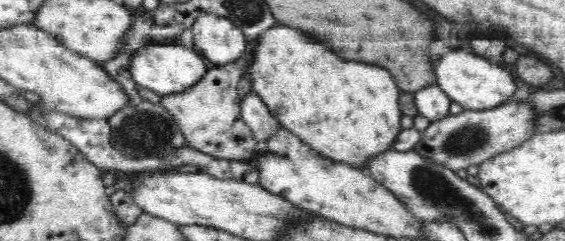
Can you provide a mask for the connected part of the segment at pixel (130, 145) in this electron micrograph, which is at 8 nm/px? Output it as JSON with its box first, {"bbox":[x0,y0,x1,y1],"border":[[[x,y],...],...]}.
{"bbox":[100,53,190,160],"border":[[[122,53],[118,57],[100,63],[105,72],[116,79],[122,86],[124,93],[128,93],[129,96],[127,106],[120,108],[106,119],[112,131],[113,147],[116,147],[124,157],[132,160],[152,155],[164,159],[174,149],[190,147],[190,144],[184,140],[182,132],[178,129],[178,122],[174,120],[174,116],[161,103],[151,103],[138,95],[137,83],[132,79],[128,67],[125,66],[130,55],[133,55],[133,53]]]}

